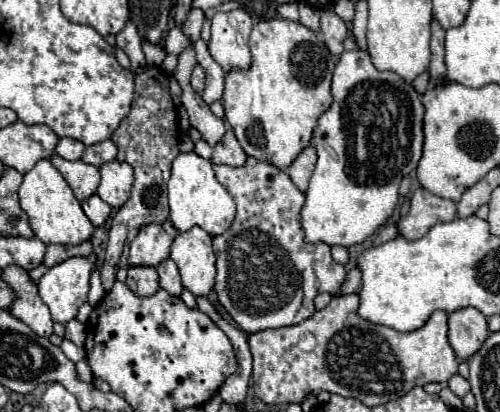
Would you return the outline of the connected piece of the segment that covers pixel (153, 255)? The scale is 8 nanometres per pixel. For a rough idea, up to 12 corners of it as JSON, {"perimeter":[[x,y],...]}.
{"perimeter":[[167,220],[139,230],[131,266],[157,266],[179,232]]}

